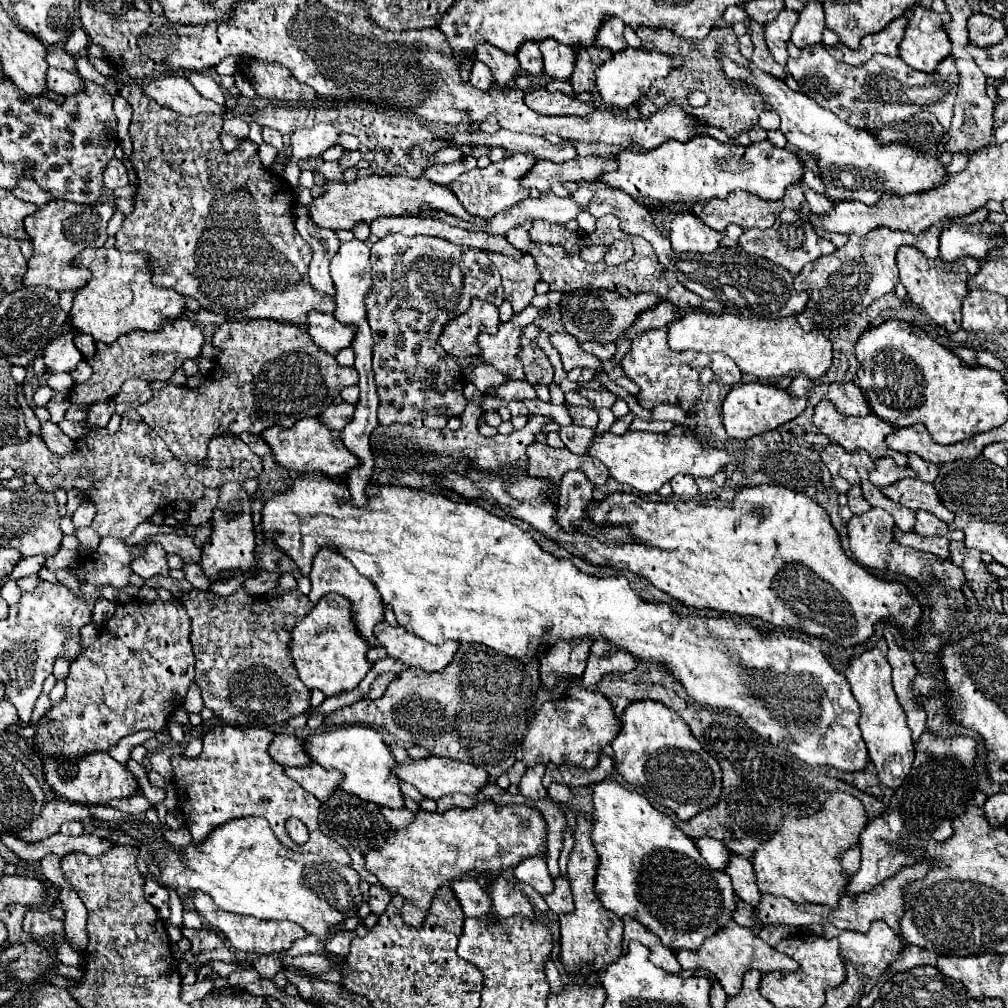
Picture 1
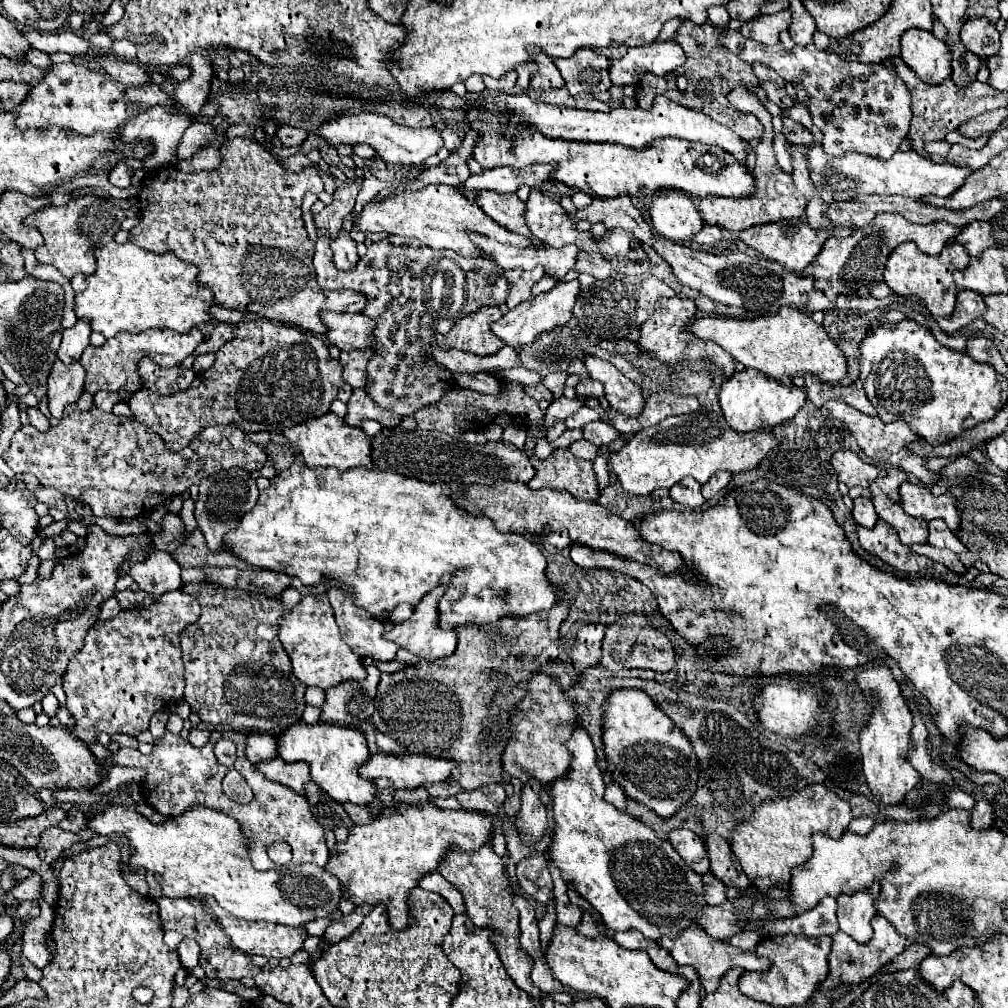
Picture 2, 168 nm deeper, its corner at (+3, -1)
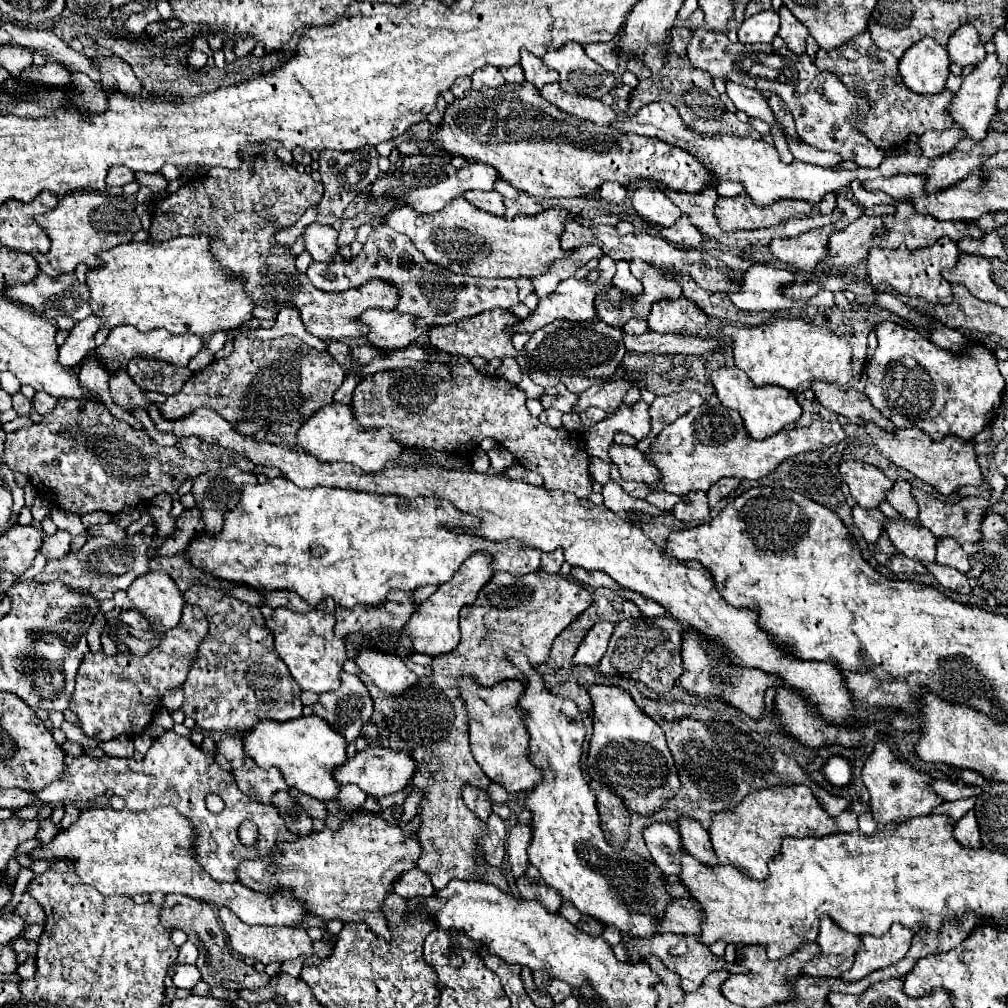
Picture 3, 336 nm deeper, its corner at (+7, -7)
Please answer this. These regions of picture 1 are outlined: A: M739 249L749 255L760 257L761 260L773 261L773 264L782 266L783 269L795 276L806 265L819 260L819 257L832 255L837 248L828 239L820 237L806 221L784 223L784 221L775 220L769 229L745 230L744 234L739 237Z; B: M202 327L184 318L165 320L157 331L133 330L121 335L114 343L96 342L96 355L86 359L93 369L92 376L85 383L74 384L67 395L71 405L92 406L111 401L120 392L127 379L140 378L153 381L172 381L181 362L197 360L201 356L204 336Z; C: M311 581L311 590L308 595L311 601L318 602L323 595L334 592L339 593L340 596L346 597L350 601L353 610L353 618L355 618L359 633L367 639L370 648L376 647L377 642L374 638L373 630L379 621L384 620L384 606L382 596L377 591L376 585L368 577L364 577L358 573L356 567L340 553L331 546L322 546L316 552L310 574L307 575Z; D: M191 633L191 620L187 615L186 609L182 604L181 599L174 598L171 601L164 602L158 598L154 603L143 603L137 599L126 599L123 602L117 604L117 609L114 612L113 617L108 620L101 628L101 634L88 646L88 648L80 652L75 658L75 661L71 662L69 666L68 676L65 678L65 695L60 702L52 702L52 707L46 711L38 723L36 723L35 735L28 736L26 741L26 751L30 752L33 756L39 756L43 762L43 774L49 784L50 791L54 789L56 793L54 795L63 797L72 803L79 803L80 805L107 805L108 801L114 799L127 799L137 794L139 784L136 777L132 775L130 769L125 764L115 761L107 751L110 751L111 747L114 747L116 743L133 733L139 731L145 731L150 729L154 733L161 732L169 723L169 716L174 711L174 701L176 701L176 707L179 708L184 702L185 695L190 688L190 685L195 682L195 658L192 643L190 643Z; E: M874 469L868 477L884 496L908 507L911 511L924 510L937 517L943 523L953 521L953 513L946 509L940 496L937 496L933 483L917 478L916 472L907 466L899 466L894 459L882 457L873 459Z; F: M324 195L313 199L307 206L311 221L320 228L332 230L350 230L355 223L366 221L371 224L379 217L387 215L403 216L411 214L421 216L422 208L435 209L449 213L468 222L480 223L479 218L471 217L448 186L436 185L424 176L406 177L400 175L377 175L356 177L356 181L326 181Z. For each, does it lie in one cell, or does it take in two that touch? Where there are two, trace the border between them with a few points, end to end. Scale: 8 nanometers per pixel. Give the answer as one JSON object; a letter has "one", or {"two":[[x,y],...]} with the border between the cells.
{"A":"one","B":"one","C":"one","D":{"two":[[106,752],[90,752],[77,761],[53,759],[51,757],[44,757],[42,759]]},"E":{"two":[[916,478],[902,478],[879,488]]},"F":"one"}

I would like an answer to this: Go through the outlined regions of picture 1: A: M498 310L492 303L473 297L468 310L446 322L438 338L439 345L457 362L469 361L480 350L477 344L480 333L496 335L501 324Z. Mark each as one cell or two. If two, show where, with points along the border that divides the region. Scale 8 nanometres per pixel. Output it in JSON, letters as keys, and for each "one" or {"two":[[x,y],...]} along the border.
{"A":"one"}

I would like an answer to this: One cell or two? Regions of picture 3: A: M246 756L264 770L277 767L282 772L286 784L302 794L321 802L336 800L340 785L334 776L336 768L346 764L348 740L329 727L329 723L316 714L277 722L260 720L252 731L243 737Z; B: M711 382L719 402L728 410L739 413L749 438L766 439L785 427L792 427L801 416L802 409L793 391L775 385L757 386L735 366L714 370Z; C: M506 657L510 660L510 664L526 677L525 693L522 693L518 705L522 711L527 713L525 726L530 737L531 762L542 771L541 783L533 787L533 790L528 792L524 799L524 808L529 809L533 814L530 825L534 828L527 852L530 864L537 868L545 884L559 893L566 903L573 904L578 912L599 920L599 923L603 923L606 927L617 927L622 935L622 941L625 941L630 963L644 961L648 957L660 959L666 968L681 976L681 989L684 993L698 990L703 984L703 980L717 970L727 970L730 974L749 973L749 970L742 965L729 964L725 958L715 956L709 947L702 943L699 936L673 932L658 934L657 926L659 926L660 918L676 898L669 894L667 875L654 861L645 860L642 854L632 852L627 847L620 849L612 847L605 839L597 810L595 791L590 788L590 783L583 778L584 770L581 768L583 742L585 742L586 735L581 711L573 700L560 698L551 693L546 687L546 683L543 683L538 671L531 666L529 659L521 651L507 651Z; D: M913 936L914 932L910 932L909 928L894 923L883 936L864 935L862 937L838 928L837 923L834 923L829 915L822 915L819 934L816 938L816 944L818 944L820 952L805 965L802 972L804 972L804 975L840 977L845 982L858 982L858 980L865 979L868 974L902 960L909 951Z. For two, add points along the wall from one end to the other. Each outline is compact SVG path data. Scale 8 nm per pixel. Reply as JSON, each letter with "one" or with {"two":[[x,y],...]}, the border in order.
{"A":"one","B":"one","C":{"two":[[658,934],[646,938],[622,936]]},"D":{"two":[[863,937],[861,939],[861,946],[854,954],[851,967],[840,976]]}}

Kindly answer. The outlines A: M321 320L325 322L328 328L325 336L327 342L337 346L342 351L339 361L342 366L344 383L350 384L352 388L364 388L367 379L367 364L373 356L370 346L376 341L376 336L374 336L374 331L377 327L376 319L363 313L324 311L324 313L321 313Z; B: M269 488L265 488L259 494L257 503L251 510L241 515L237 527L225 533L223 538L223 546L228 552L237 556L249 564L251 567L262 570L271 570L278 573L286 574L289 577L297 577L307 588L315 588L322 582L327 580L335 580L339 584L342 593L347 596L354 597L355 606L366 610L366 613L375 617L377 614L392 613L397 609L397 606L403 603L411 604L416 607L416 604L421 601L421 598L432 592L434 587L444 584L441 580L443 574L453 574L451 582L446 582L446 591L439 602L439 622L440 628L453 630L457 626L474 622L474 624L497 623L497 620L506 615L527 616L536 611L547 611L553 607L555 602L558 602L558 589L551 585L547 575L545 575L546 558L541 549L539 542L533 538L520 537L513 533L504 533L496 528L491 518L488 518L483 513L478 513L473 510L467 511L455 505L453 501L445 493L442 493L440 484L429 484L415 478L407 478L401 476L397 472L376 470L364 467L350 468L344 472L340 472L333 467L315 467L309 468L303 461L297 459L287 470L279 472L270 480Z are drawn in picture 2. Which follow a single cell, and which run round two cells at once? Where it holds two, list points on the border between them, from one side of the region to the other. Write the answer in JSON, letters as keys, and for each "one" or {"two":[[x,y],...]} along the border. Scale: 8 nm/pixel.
{"A":{"two":[[369,349],[355,349],[342,351]]},"B":"one"}

